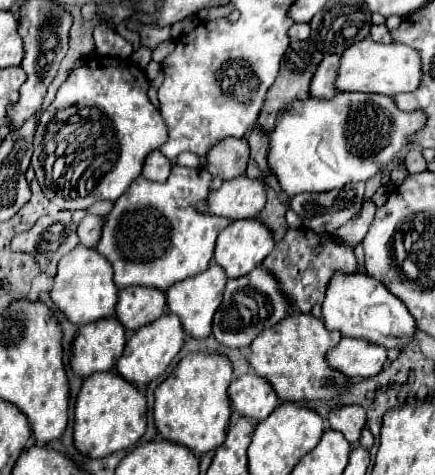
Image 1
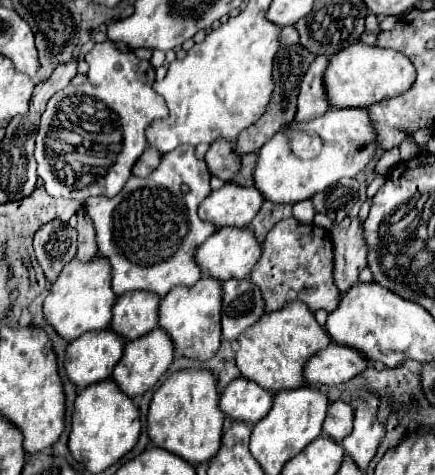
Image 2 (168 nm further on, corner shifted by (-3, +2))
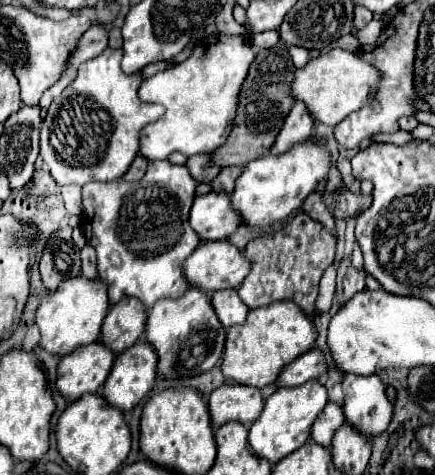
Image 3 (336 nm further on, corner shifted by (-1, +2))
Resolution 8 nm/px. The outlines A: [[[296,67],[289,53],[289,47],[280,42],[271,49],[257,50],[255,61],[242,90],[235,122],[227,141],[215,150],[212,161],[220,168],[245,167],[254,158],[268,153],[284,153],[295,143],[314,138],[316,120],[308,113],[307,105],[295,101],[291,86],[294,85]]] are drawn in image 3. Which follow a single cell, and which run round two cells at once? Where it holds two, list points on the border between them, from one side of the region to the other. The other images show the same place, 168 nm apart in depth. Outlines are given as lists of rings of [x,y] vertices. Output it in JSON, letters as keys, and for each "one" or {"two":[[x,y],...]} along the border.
{"A":{"two":[[295,101],[274,139],[270,152]]}}

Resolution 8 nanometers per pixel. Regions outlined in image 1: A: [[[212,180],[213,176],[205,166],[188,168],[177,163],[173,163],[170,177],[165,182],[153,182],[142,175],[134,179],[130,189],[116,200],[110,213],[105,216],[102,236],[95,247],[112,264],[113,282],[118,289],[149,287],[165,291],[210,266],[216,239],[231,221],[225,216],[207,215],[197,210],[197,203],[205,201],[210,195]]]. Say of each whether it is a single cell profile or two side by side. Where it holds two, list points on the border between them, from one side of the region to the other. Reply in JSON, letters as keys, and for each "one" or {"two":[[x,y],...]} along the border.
{"A":"one"}

